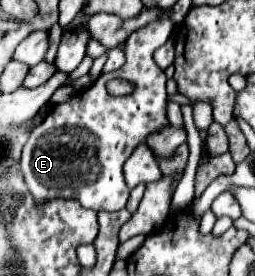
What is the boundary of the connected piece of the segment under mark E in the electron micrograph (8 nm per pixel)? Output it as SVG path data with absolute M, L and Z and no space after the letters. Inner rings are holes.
M159 16L153 24L145 24L145 28L139 28L137 32L133 32L127 42L125 42L125 64L115 70L115 72L107 72L101 74L93 86L89 86L83 92L77 92L69 102L63 104L55 104L51 106L51 110L47 112L45 120L41 122L41 126L37 126L25 148L21 154L21 170L23 170L23 178L27 188L31 190L35 202L37 200L53 200L53 198L75 198L81 202L81 206L91 208L91 210L121 210L127 204L129 198L129 188L123 182L123 164L125 160L131 156L131 152L137 148L137 144L145 142L145 138L153 132L157 132L159 128L167 126L167 116L165 116L165 104L167 104L167 90L165 90L165 72L155 64L153 60L153 52L157 48L161 48L167 38L171 36L175 24L173 20ZM115 76L127 76L129 82L135 82L135 92L129 96L111 96L105 88L105 84L109 80L113 80Z

